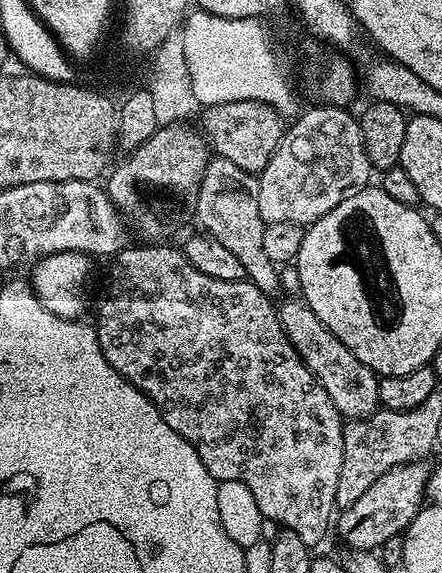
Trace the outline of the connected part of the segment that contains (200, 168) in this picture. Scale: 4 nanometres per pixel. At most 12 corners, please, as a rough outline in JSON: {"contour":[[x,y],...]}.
{"contour":[[183,122],[156,132],[106,190],[141,240],[193,214],[210,158]]}

